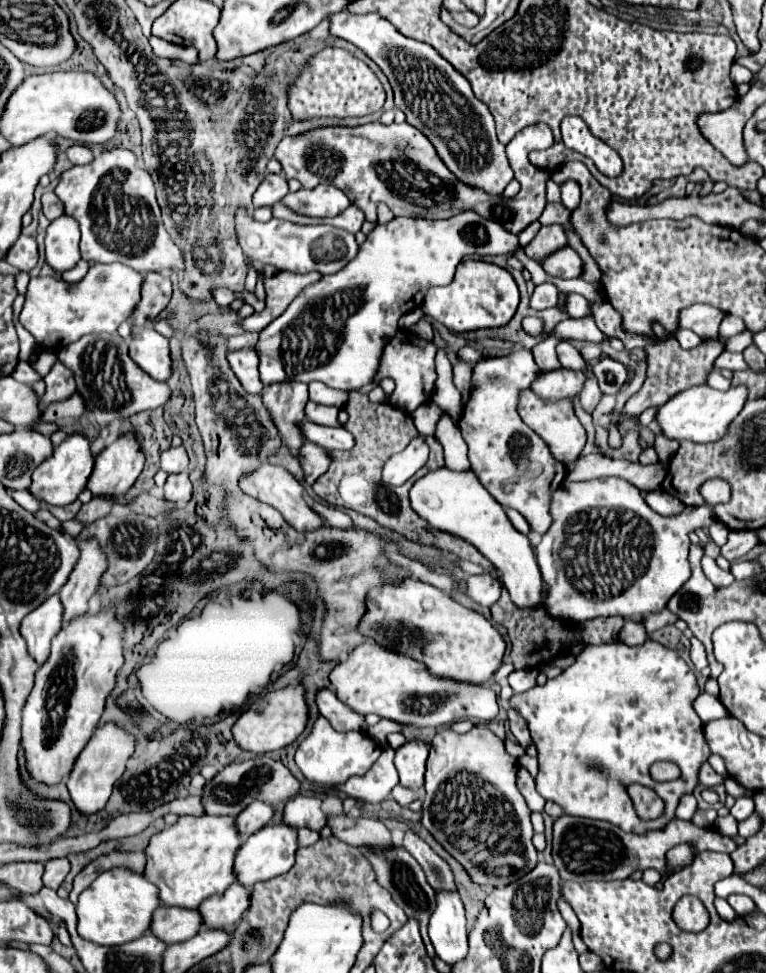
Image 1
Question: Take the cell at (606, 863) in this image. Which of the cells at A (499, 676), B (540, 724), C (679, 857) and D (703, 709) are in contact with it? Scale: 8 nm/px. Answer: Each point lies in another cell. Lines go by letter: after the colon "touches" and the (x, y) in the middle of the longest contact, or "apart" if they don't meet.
A: apart
B: touches (616, 823)
C: touches (673, 847)
D: apart

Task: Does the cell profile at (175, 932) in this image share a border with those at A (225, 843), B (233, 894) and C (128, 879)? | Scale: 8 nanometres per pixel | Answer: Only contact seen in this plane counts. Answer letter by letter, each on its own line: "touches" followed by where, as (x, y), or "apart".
A: touches (178, 907)
B: touches (200, 917)
C: touches (152, 915)

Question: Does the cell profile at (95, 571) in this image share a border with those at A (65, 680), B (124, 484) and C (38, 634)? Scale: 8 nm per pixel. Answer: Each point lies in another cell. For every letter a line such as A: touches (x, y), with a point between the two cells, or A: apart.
A: touches (75, 618)
B: apart
C: touches (62, 608)

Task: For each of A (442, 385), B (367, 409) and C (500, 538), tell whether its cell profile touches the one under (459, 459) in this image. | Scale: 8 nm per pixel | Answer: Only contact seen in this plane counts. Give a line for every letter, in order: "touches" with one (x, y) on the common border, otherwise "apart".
A: touches (450, 416)
B: touches (441, 447)
C: touches (456, 469)

